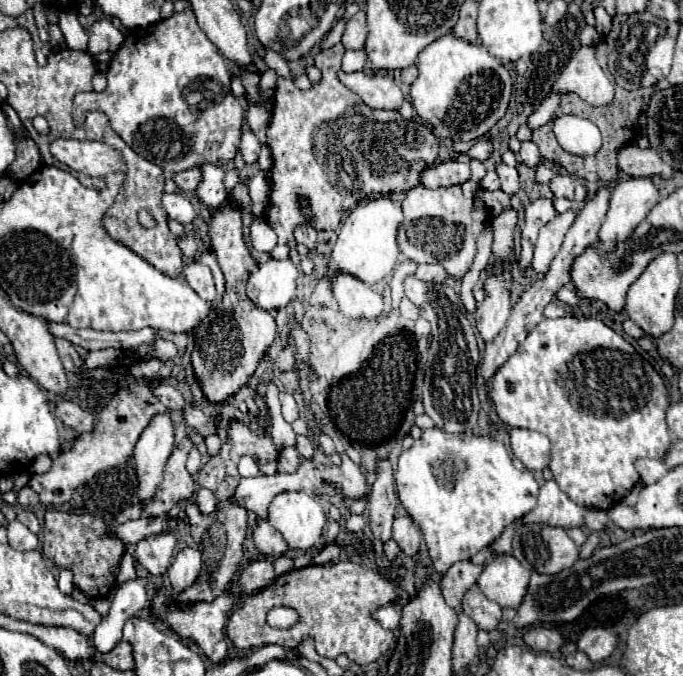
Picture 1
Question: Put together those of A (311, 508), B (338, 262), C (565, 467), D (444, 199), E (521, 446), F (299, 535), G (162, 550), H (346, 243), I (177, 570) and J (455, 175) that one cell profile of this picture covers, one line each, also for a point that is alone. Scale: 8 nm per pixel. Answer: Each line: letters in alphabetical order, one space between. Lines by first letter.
A F
B H
C
D
E
G
I
J

